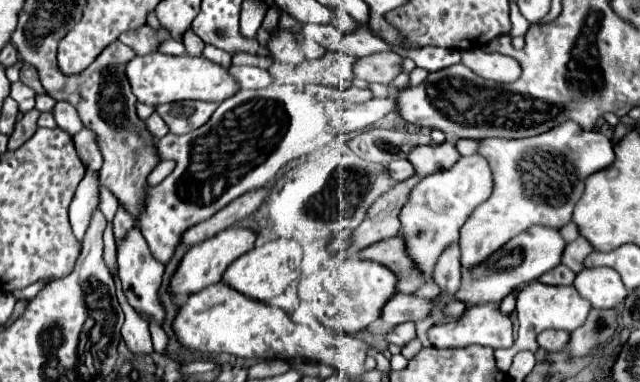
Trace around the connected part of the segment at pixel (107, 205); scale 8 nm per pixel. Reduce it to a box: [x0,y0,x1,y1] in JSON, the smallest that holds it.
[99,185,119,221]

